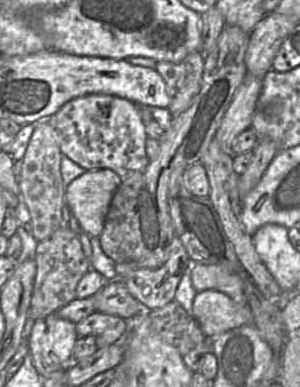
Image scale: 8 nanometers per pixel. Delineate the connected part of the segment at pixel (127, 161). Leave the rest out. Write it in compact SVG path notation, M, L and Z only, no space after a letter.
M106 94L77 97L66 102L49 120L56 131L61 153L87 171L111 169L123 182L133 176L141 175L150 162L146 153L148 136L145 125L136 104L128 99Z

